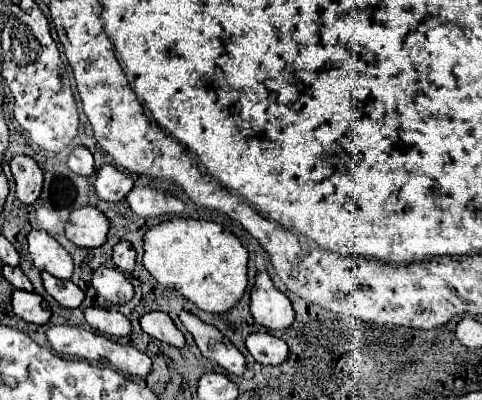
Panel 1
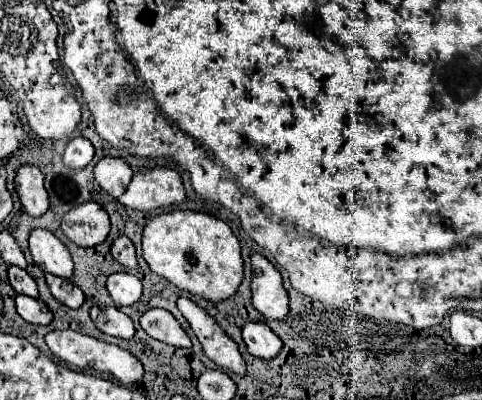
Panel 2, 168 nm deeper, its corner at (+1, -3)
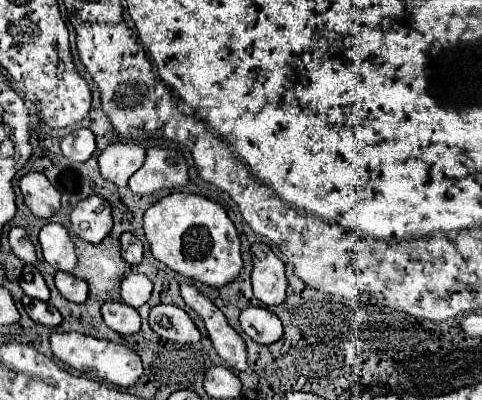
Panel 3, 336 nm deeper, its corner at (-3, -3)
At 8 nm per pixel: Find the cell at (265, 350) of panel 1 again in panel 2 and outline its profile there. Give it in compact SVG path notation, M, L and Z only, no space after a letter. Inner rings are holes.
M248 321L242 327L242 337L248 351L260 359L272 359L282 349L280 337L264 321Z

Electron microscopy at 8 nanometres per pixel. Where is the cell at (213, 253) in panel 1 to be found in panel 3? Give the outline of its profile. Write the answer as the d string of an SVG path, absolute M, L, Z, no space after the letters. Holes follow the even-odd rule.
M170 193L162 197L144 213L144 233L154 259L188 279L210 287L224 287L242 271L236 227L226 211L206 197L194 193Z

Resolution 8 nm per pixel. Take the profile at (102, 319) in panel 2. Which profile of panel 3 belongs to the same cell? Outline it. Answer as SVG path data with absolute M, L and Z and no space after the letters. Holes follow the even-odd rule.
M106 303L102 305L104 323L118 331L120 335L134 335L140 331L140 315L134 307L126 303Z

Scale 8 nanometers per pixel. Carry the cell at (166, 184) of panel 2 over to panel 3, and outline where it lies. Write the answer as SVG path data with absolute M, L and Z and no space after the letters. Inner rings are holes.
M152 147L144 165L130 177L128 187L136 195L152 195L156 191L178 191L188 185L186 159L172 149Z

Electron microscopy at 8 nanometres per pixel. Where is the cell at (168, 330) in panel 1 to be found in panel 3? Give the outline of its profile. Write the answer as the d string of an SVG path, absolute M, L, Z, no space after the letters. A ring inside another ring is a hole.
M160 303L150 311L150 327L164 339L176 341L180 345L200 341L200 331L192 319L178 307Z

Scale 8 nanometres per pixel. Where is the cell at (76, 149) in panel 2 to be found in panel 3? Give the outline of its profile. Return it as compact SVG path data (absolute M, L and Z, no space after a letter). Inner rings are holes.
M78 129L70 135L66 135L60 143L64 157L68 157L70 161L88 161L96 149L94 143L94 133L90 129Z

